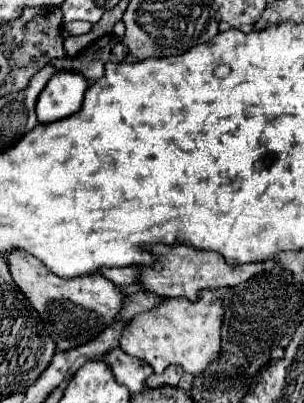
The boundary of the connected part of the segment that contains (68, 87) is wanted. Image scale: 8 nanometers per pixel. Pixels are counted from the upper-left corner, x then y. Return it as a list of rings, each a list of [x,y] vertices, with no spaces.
[[[73,71],[55,73],[37,99],[37,121],[55,123],[81,109],[89,81]]]

